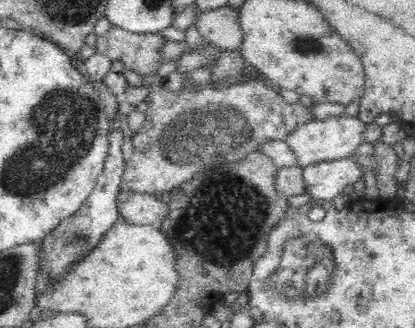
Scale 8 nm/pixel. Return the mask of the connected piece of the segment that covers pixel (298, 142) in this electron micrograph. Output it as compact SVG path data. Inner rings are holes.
M346 114L338 117L329 117L325 120L315 120L299 125L288 137L287 144L295 151L301 167L306 167L321 161L339 160L355 154L361 142L365 142L364 132L367 122L358 116L349 117Z

